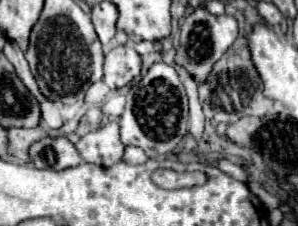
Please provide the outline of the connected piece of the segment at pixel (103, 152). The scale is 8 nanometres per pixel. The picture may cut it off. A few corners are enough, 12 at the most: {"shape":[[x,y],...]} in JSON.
{"shape":[[116,122],[82,136],[86,162],[112,166],[124,156]]}

